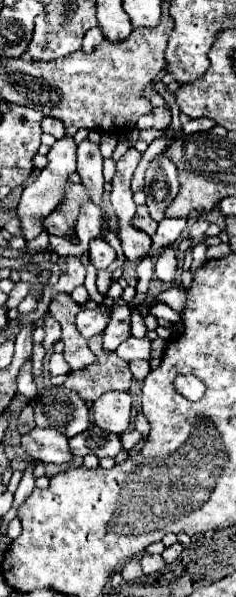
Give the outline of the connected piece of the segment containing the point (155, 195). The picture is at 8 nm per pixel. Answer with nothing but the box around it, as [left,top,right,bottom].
[145,155,179,221]

